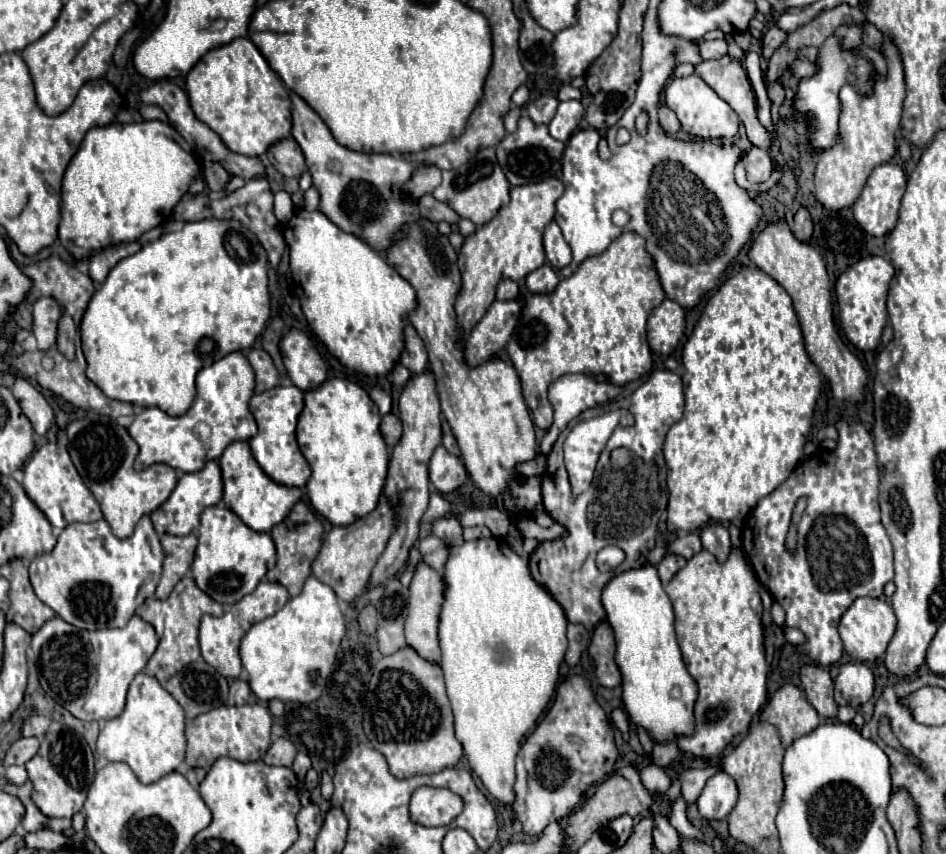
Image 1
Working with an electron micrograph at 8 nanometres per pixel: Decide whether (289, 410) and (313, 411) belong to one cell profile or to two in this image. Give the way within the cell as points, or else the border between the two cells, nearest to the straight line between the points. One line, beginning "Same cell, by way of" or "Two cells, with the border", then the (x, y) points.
Two cells, with the border (304, 392), (304, 407), (299, 415), (296, 426), (296, 438), (299, 449), (309, 462), (312, 471), (304, 491)

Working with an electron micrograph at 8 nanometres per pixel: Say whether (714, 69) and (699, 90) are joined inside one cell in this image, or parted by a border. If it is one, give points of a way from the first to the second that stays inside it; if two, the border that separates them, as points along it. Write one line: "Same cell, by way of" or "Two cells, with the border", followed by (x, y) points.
Two cells, with the border (694, 74), (699, 75), (709, 87), (712, 87), (717, 92), (721, 99), (724, 99), (735, 110), (740, 122)

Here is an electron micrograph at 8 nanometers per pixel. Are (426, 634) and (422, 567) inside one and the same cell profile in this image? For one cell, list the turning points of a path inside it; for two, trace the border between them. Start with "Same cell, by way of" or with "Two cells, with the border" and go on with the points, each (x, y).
Same cell, by way of (417, 602)

